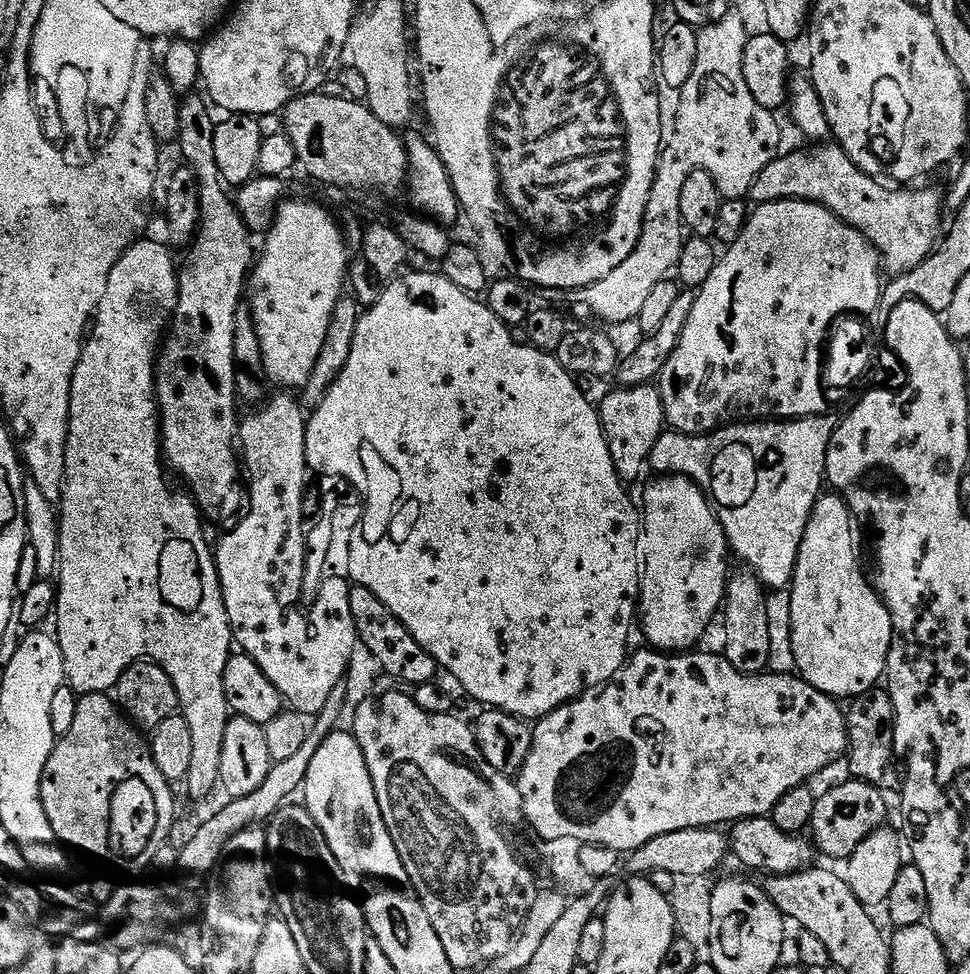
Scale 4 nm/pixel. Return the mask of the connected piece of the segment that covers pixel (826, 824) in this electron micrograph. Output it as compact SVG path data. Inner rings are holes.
M849 778L844 784L835 784L833 788L821 791L816 797L810 825L813 836L811 839L819 855L821 852L832 860L847 861L858 845L870 838L870 834L874 834L874 830L885 827L888 804L884 801L884 796L885 793L873 784L855 778Z

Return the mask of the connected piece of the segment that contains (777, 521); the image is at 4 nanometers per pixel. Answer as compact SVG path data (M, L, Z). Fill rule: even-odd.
M821 414L768 418L763 422L733 422L703 436L668 430L654 446L648 463L656 474L687 476L693 480L718 509L729 549L748 563L745 565L760 577L765 589L784 590L792 583L804 531L822 495L820 487L826 484L826 454L837 423L837 417L832 414Z

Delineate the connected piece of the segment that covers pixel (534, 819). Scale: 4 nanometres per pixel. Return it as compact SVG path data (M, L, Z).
M647 650L648 652L633 651L629 655L626 663L614 674L614 678L607 684L595 689L589 690L571 700L568 704L563 704L560 708L555 708L550 714L546 714L542 719L535 721L532 729L532 745L530 746L530 754L526 758L526 762L522 766L522 770L518 774L518 787L520 789L520 797L522 798L522 816L528 819L528 824L541 836L541 841L547 841L558 838L568 838L580 841L581 845L601 844L607 848L612 848L615 852L621 854L630 854L634 850L638 850L646 842L650 842L650 838L658 838L658 834L670 834L674 830L690 830L691 828L710 828L713 826L728 826L737 820L745 820L748 816L768 816L782 797L800 785L807 785L823 768L839 761L841 757L848 751L848 721L846 712L843 707L839 708L837 701L833 697L822 694L814 686L810 686L805 680L800 679L796 674L781 674L771 670L765 671L763 674L754 676L746 676L743 672L734 670L734 666L730 666L730 662L725 660L723 655L712 652L700 652L701 650L689 650L683 654L669 654L659 650Z

